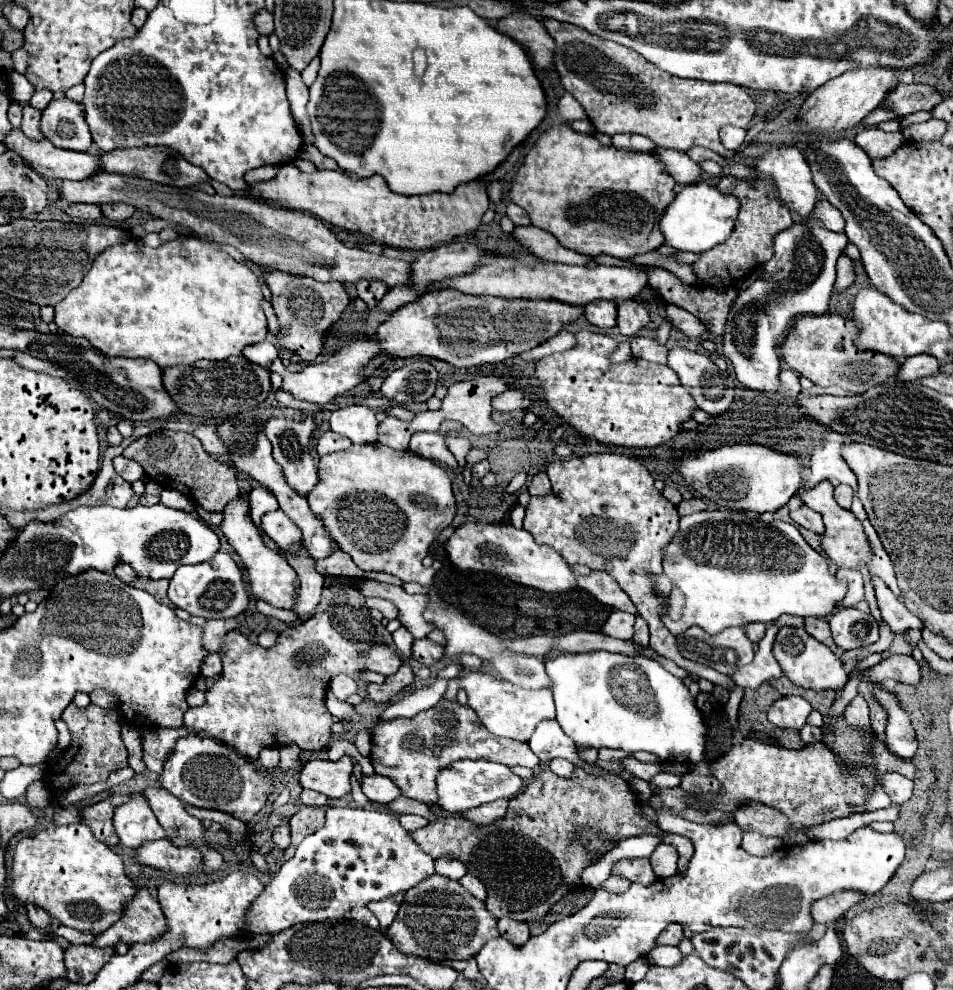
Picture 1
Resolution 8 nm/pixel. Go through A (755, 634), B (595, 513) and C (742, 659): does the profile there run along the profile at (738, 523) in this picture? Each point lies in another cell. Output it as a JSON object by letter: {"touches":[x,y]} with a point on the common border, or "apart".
{"A":{"touches":[754,622]},"B":{"touches":[664,611]},"C":{"touches":[709,632]}}

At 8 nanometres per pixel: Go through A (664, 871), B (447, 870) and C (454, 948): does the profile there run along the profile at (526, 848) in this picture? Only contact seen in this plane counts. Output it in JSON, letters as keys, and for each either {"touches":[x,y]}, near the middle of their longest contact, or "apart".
{"A":{"touches":[676,851]},"B":{"touches":[456,859]},"C":{"touches":[489,911]}}

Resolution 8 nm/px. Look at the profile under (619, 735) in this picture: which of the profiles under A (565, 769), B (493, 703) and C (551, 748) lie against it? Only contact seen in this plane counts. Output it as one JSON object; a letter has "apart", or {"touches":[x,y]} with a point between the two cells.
{"A":"apart","B":{"touches":[553,702]},"C":{"touches":[565,732]}}

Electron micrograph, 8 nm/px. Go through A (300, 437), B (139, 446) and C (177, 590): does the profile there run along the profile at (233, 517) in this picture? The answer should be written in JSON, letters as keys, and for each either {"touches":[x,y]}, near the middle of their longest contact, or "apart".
{"A":"apart","B":{"touches":[229,502]},"C":{"touches":[247,586]}}

